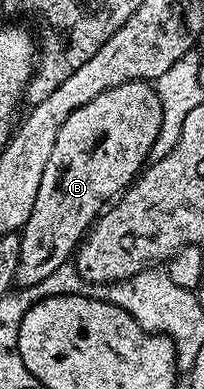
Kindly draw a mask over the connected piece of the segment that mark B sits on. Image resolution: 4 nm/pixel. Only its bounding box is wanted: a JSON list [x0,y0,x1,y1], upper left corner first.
[16,81,161,288]

